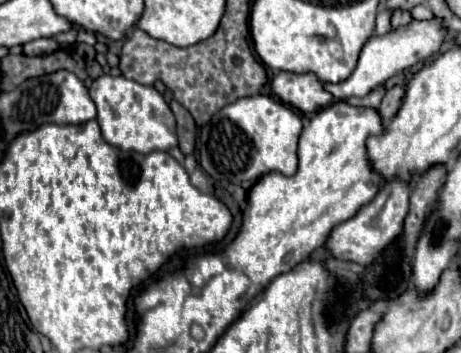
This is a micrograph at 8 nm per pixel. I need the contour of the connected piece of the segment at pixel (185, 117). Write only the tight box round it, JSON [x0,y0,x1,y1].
[170,101,196,153]

